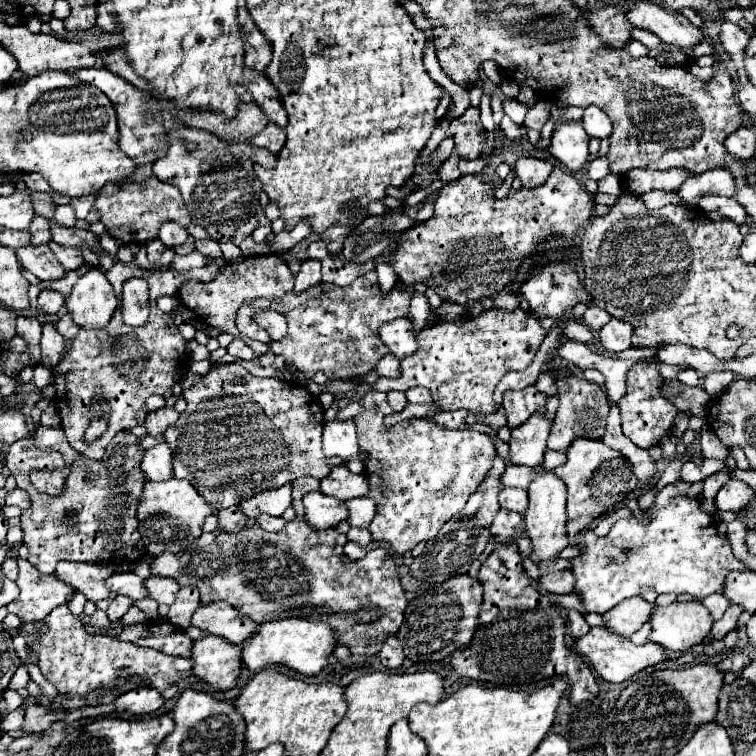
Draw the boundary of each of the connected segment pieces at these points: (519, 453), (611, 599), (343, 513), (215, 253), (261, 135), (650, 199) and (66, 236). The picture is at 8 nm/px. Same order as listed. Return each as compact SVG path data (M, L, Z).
M534 412L522 426L514 428L512 438L508 442L512 464L540 466L544 460L550 428L552 420L546 418L542 412Z
M674 482L666 484L662 488L658 486L648 486L648 490L656 490L656 502L644 510L642 514L652 518L650 522L640 522L636 516L622 518L618 520L610 532L602 538L596 538L592 530L582 532L582 540L578 542L580 554L572 558L572 574L576 578L574 592L580 596L582 606L586 612L596 612L604 614L616 604L620 604L624 598L638 596L640 590L644 588L654 588L658 594L662 592L674 592L674 594L692 594L698 598L710 596L714 592L722 592L724 586L724 576L730 570L744 570L746 566L734 558L730 542L718 536L716 522L714 518L704 514L700 510L700 502L696 498L688 496L690 484L686 482Z
M310 492L302 498L306 514L304 520L314 528L314 530L322 530L322 528L332 528L338 522L348 518L348 510L344 506L342 500L324 496L322 492Z
M206 238L206 240L196 240L196 250L208 258L222 258L222 252L220 252L220 246L216 240L212 238Z
M268 122L268 126L258 132L258 140L248 140L252 146L262 146L270 150L272 154L278 154L286 142L286 134L282 128L278 128L274 122Z
M650 190L648 194L640 194L640 198L642 198L642 202L646 204L648 210L662 208L668 202L672 202L672 204L684 204L674 192L662 192L662 190Z
M50 220L50 232L52 240L62 244L62 246L84 246L84 248L94 248L98 242L98 236L94 236L90 230L78 230L78 228L66 228L56 224L56 220Z

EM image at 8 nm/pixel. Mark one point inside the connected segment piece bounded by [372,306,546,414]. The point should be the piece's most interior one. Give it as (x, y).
(461, 364)

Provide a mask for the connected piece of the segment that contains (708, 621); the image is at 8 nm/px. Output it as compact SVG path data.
M674 602L670 606L654 606L652 632L648 640L664 646L666 650L684 652L700 644L712 628L712 616L702 602Z

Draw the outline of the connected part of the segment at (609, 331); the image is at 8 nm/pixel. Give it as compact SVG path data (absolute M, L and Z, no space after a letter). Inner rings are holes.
M612 318L608 324L604 324L598 332L600 344L608 350L608 352L620 352L632 346L630 342L632 336L632 326L628 322L620 322L616 318Z

